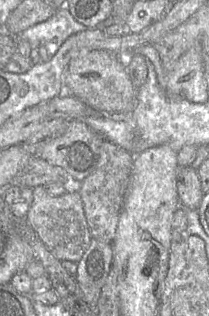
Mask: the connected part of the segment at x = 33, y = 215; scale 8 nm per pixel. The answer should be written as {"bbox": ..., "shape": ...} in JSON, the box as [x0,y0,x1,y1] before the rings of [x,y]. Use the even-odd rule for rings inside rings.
{"bbox":[25,186,91,262],"shape":[[[44,186],[33,188],[33,200],[25,220],[46,245],[49,251],[60,261],[78,262],[91,242],[91,233],[85,217],[79,191],[75,188],[61,196],[50,195]]]}

